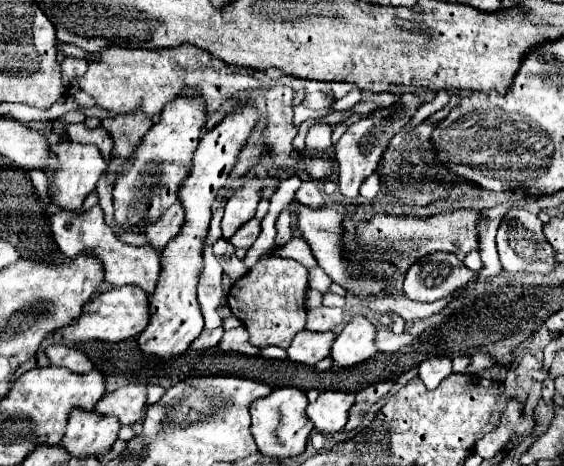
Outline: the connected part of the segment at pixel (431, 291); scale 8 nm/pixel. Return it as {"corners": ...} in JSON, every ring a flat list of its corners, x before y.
{"corners":[[431,253,419,259,405,273,405,297,419,303,433,303,467,285,477,273,469,271,453,253]]}

